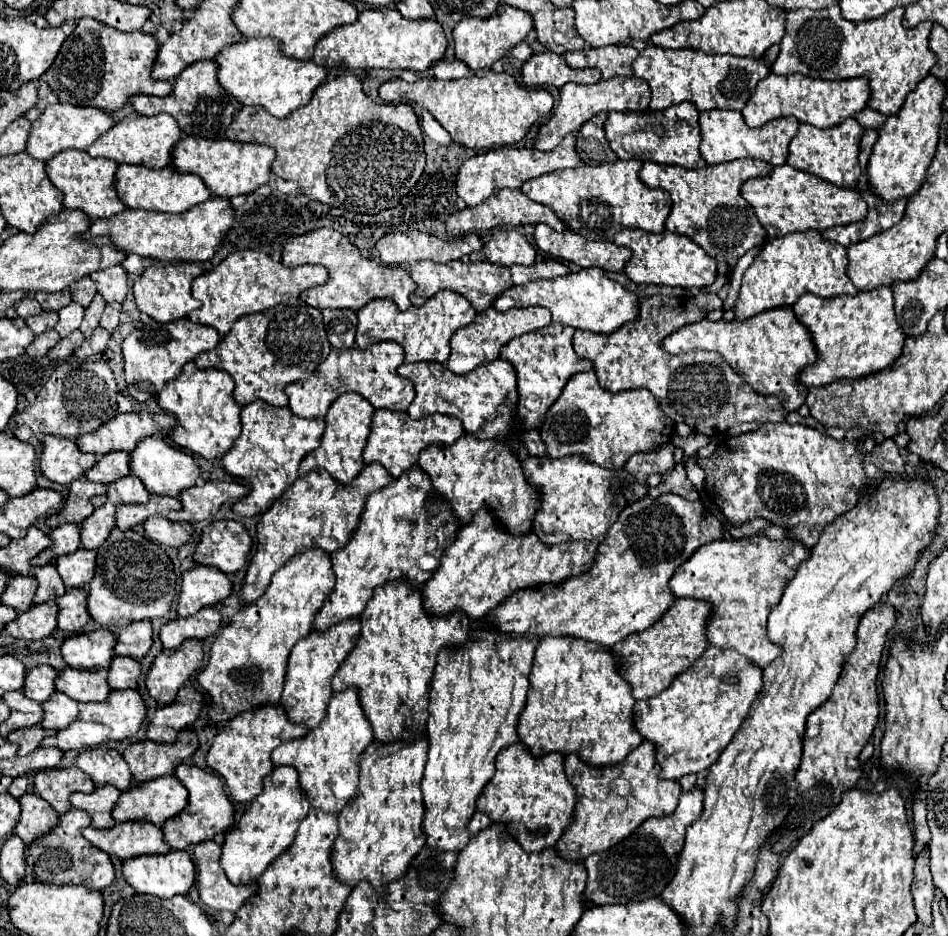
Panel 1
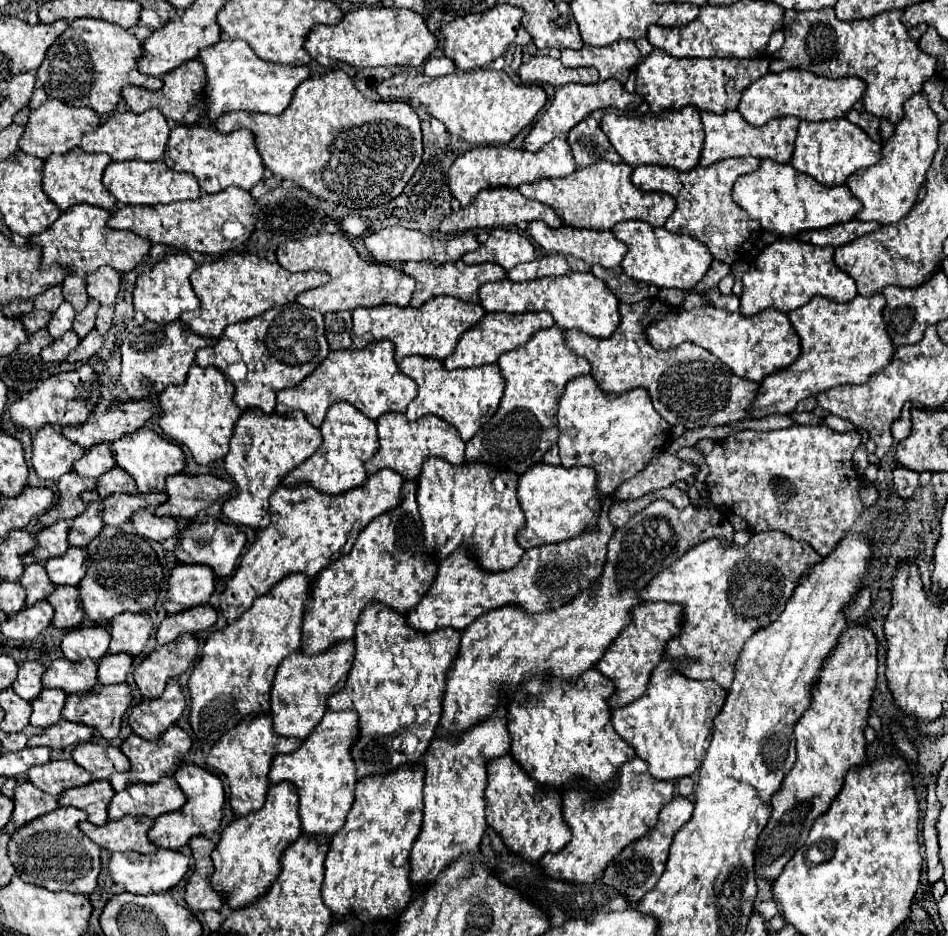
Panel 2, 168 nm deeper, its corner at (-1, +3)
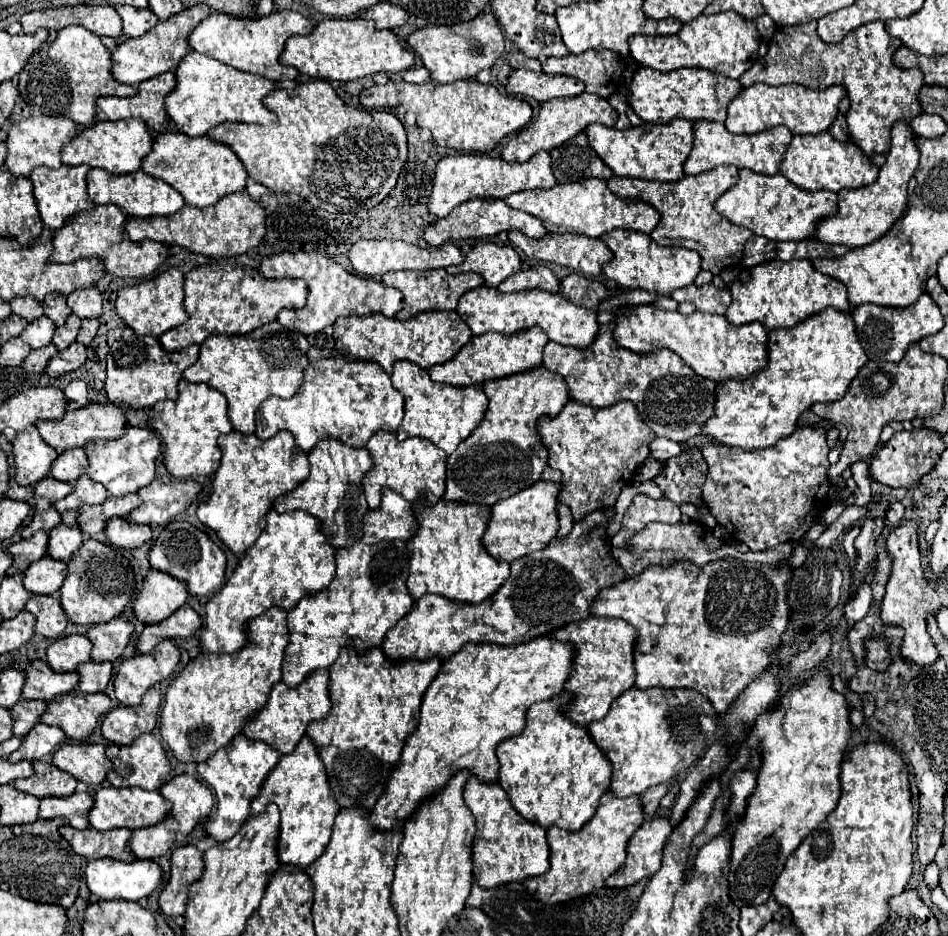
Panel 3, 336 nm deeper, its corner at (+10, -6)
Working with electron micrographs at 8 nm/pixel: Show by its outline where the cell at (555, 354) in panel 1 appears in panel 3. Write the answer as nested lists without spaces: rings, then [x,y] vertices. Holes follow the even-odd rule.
[[[543,364],[501,380],[487,380],[483,390],[489,398],[485,418],[475,432],[447,458],[447,490],[443,500],[493,506],[495,502],[509,498],[511,494],[537,482],[547,466],[547,448],[541,444],[537,422],[545,414],[559,414],[569,400],[565,380],[561,380],[557,372],[549,372],[549,368]]]

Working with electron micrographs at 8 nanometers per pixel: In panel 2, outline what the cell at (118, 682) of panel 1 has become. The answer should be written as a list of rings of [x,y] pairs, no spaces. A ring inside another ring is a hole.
[[[106,653],[98,663],[98,683],[102,683],[102,685],[124,683],[130,669],[132,669],[132,657],[130,655]]]

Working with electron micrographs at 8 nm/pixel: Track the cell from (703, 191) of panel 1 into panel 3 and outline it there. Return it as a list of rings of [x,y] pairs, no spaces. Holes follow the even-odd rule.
[[[719,166],[705,174],[683,176],[677,182],[657,182],[657,180],[637,180],[637,178],[617,178],[609,180],[611,192],[621,198],[635,198],[651,204],[661,214],[661,224],[651,232],[651,238],[661,246],[685,246],[701,256],[701,268],[711,274],[719,274],[721,270],[735,266],[741,262],[743,244],[751,238],[747,228],[735,226],[727,218],[723,218],[715,210],[715,200],[735,186],[739,180],[739,168],[735,166]]]

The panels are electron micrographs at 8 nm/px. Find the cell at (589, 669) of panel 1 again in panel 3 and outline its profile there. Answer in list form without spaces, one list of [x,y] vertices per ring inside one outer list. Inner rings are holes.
[[[561,692],[559,696],[547,702],[539,702],[531,706],[527,712],[527,724],[523,732],[509,740],[503,740],[497,746],[497,758],[501,764],[499,784],[505,788],[513,808],[529,822],[541,824],[543,828],[559,826],[567,830],[579,830],[595,814],[599,806],[599,798],[605,794],[605,790],[611,784],[613,772],[609,758],[595,746],[587,728],[577,728],[577,724],[569,724],[569,718],[563,716],[565,704],[569,704],[569,696]]]

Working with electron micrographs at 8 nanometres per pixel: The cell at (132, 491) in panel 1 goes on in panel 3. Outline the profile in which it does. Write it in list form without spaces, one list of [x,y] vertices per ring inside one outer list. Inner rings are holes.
[[[79,476],[75,482],[75,490],[65,496],[63,500],[57,500],[57,510],[79,510],[85,504],[101,504],[107,500],[107,492],[103,484],[97,484],[95,480],[89,480],[89,476]]]

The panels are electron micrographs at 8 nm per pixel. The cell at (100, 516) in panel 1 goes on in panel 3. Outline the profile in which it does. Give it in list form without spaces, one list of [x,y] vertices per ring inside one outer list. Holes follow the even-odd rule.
[[[77,510],[63,512],[63,522],[49,534],[49,556],[67,562],[83,544],[83,532],[77,528]]]

